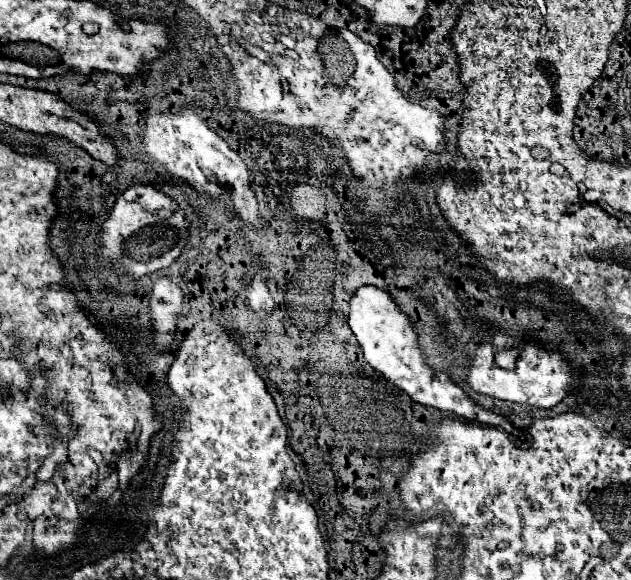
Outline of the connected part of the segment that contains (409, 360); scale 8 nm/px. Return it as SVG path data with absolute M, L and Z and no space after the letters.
M364 285L364 287L356 289L350 299L348 325L364 351L366 363L370 363L374 371L382 373L392 385L396 385L398 389L408 393L416 403L454 413L458 417L464 417L466 421L502 427L508 433L518 435L518 431L512 427L512 423L506 417L496 415L496 413L476 405L458 385L454 385L454 381L448 373L436 373L434 369L424 365L422 355L416 345L416 331L410 325L410 319L406 317L406 313L402 313L396 307L396 303L392 301L388 291L372 287L372 285Z

